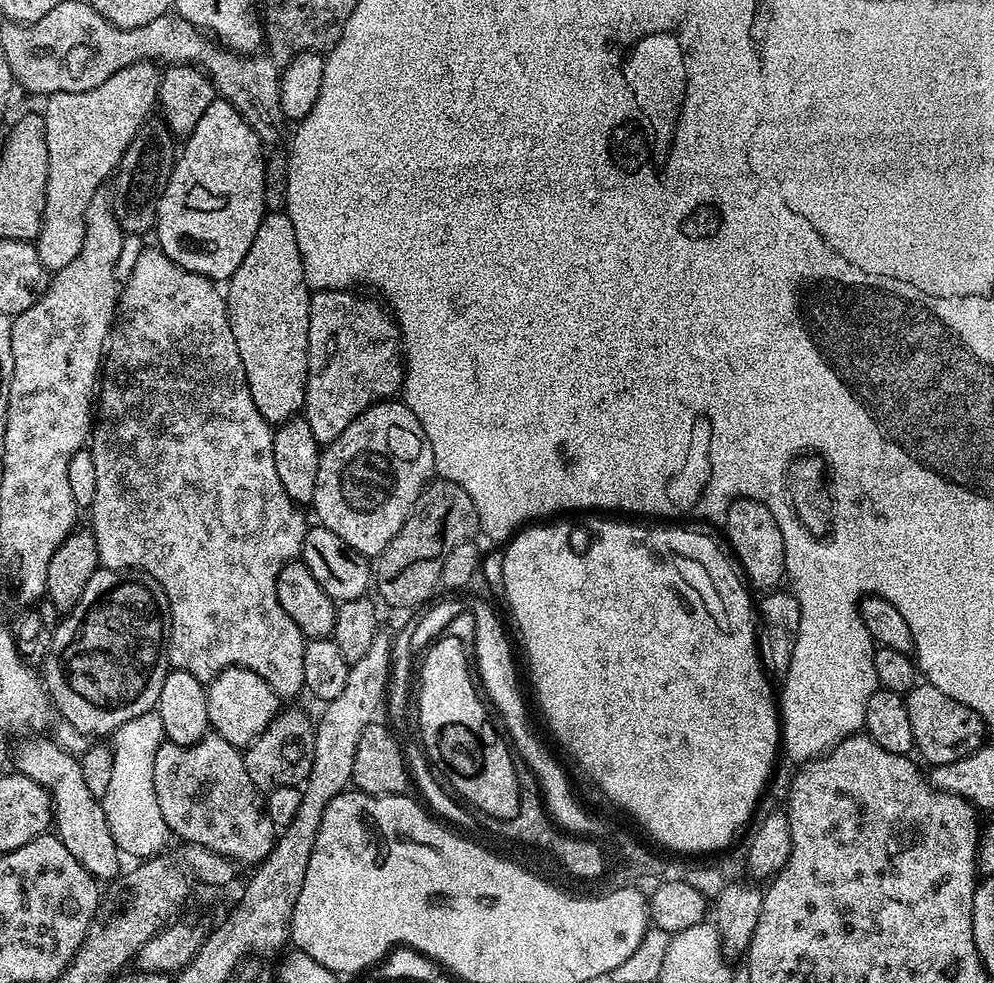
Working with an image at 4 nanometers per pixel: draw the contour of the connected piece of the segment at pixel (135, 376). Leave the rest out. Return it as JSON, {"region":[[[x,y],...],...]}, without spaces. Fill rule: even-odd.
{"region":[[[145,246],[139,254],[136,263],[134,264],[133,272],[130,273],[127,279],[123,281],[122,287],[118,292],[118,332],[120,328],[120,337],[111,345],[110,351],[107,353],[106,359],[102,364],[103,379],[98,384],[98,416],[94,427],[90,433],[90,451],[94,458],[94,475],[98,478],[98,491],[94,493],[94,502],[90,509],[92,521],[90,527],[94,538],[96,539],[96,549],[100,555],[101,565],[105,568],[118,568],[121,570],[140,570],[149,572],[154,579],[159,582],[164,588],[164,593],[168,596],[168,614],[170,617],[170,631],[166,636],[166,651],[168,654],[169,665],[177,672],[189,672],[194,674],[194,678],[198,678],[201,682],[207,682],[215,678],[215,676],[223,668],[245,668],[254,674],[258,674],[258,678],[262,678],[272,687],[272,691],[281,698],[287,696],[296,696],[299,692],[305,691],[304,675],[302,674],[302,658],[304,657],[304,645],[306,638],[298,630],[298,626],[294,626],[294,622],[290,622],[290,618],[286,614],[286,610],[282,610],[282,606],[278,602],[278,594],[276,593],[276,583],[278,582],[278,574],[282,570],[282,566],[289,564],[291,560],[297,559],[304,551],[304,539],[308,533],[310,524],[309,521],[304,521],[301,505],[296,504],[290,494],[286,494],[286,486],[282,486],[282,478],[278,478],[278,469],[274,466],[274,442],[272,434],[274,431],[273,425],[269,424],[266,418],[262,418],[262,414],[258,414],[258,406],[254,406],[254,398],[250,398],[250,386],[246,378],[246,370],[242,366],[242,358],[238,358],[238,342],[234,342],[234,334],[230,326],[230,318],[228,317],[228,302],[223,291],[218,289],[217,281],[208,280],[202,274],[194,274],[190,270],[186,270],[182,266],[178,266],[170,259],[166,253],[161,252],[159,247]]]}

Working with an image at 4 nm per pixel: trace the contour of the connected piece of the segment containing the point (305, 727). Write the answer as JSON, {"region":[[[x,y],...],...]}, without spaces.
{"region":[[[286,708],[277,711],[264,733],[243,749],[246,774],[250,774],[250,782],[254,782],[262,794],[273,792],[278,786],[303,785],[314,762],[316,725],[313,717],[308,717],[300,708]]]}

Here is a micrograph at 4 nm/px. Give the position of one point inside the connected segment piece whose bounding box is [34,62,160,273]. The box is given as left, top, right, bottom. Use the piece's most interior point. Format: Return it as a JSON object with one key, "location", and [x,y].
{"location":[87,133]}

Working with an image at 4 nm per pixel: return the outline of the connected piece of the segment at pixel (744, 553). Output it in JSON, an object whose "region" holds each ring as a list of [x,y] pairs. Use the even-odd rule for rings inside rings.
{"region":[[[745,496],[740,497],[729,506],[728,513],[724,515],[722,527],[724,527],[725,534],[728,535],[729,545],[727,544],[727,547],[735,563],[742,569],[747,583],[753,589],[756,587],[760,588],[759,590],[776,590],[783,585],[780,583],[785,583],[786,537],[784,529],[778,526],[774,514],[770,514],[767,504]]]}

